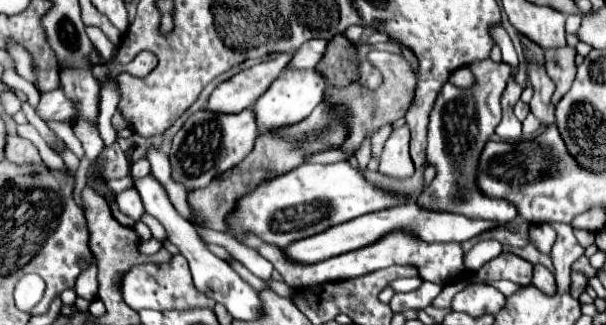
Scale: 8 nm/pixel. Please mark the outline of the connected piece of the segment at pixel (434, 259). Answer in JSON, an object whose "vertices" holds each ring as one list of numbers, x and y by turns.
{"vertices":[[394,232,394,236,386,236,386,240,378,240,378,244,370,244,370,248,346,252,336,256,336,258,324,260,320,264,311,265,296,264,291,260,284,260,284,254,280,248,264,244,256,236,240,236,240,242,258,250,266,260,270,260,274,264,274,268,284,276,284,282,288,286,300,290,314,285,326,284,326,282,334,282,334,280,348,280,348,278,364,276,364,274,370,274,378,268,386,268,392,264,414,264,418,268,422,280,430,280,436,284,444,284,444,280,454,276,454,272,464,270,462,244,418,244,418,240,414,240,414,236,406,236,406,232]]}

